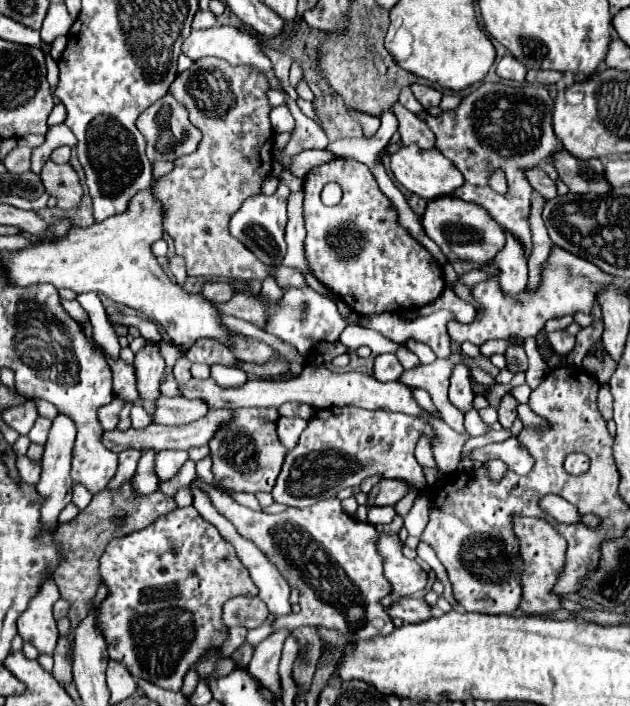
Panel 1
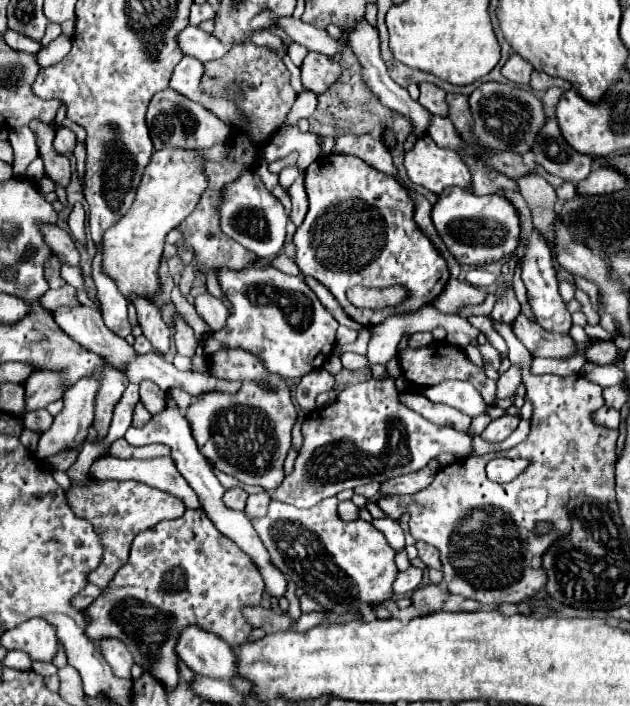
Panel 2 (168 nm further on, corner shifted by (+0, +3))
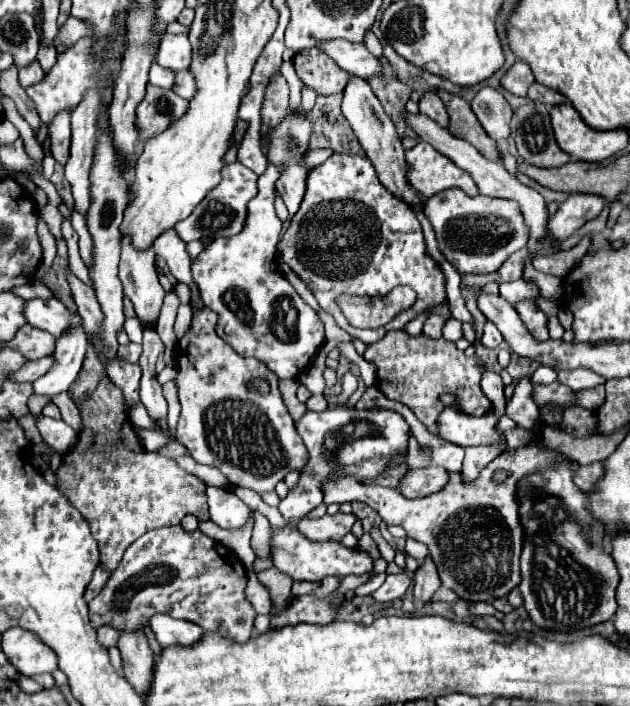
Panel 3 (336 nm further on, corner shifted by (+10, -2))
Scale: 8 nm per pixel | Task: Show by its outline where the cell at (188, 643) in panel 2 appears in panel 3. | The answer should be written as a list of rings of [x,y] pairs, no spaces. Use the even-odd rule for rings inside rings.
[[[156,614],[150,620],[150,628],[162,648],[194,646],[204,634],[204,630],[198,628],[198,624],[188,620],[176,620],[166,614]]]

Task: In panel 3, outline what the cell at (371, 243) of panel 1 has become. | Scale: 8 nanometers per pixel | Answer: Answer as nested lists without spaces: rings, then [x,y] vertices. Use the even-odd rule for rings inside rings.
[[[336,154],[310,170],[306,196],[278,244],[278,258],[310,288],[322,310],[334,316],[342,330],[360,338],[364,344],[380,340],[388,330],[404,328],[418,312],[446,298],[444,274],[426,254],[422,228],[414,212],[404,200],[398,200],[398,196],[380,184],[374,166],[362,156]],[[400,284],[416,292],[414,306],[376,330],[350,326],[334,302],[338,294],[384,296]]]

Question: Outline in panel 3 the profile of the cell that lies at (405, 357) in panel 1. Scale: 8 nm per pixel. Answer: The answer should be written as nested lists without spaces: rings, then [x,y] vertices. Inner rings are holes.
[[[390,330],[386,336],[374,344],[368,344],[363,358],[374,362],[376,366],[376,380],[380,380],[380,390],[386,398],[402,402],[410,406],[410,410],[416,414],[416,418],[428,426],[430,432],[436,434],[436,418],[444,410],[438,396],[440,394],[456,394],[458,396],[458,408],[462,412],[468,412],[472,416],[482,416],[490,400],[480,388],[480,364],[482,360],[478,356],[466,356],[456,348],[454,342],[448,342],[444,338],[432,340],[426,336],[412,338],[404,334],[402,330]]]

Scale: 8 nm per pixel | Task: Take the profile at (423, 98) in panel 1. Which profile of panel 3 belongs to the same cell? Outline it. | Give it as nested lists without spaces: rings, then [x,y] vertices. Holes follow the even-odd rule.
[[[426,92],[426,94],[420,98],[418,106],[420,106],[420,112],[422,112],[422,114],[426,114],[426,116],[432,118],[434,122],[438,122],[442,128],[448,126],[446,108],[444,108],[444,104],[442,104],[442,100],[440,100],[440,96],[438,96],[436,92]]]

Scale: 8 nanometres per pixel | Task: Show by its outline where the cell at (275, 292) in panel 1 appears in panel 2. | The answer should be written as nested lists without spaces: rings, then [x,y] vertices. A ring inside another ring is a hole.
[[[300,173],[296,177],[296,181],[292,183],[292,187],[288,189],[288,195],[292,199],[292,221],[294,225],[300,225],[304,221],[304,215],[308,211],[308,197],[306,197],[306,189],[304,189],[304,173]]]

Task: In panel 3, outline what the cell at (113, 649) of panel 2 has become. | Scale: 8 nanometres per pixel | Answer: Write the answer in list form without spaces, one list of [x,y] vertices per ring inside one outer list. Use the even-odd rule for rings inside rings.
[[[102,626],[98,628],[98,642],[104,646],[104,648],[110,648],[110,646],[116,646],[118,644],[118,632],[110,626]]]

